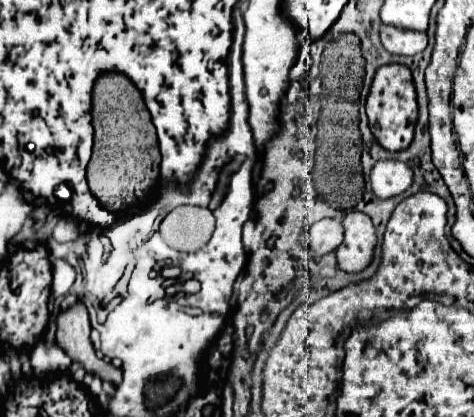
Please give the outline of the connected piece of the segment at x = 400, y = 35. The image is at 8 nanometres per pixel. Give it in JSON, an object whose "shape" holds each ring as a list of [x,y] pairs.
{"shape":[[[390,25],[380,27],[380,41],[384,49],[388,49],[392,55],[416,55],[426,49],[426,33],[422,31],[408,31],[398,29]]]}

